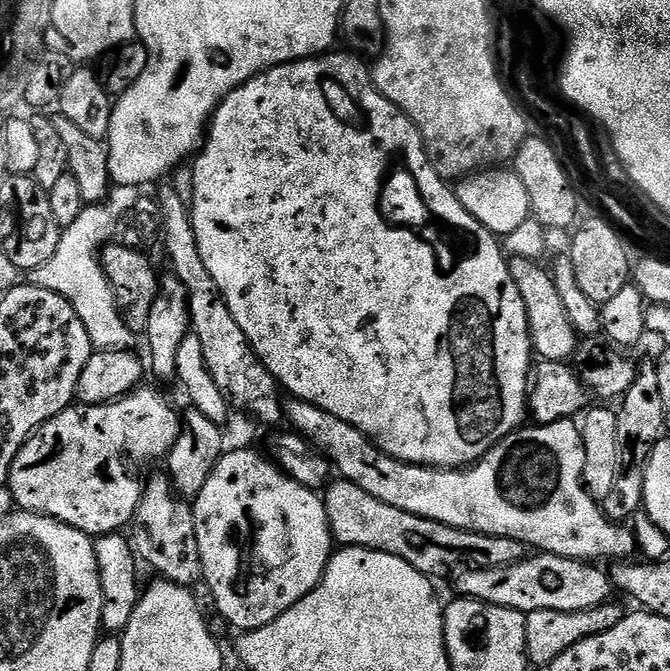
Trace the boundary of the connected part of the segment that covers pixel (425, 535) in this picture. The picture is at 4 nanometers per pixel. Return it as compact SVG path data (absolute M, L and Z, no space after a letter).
M343 478L333 479L322 499L326 506L326 518L330 522L332 538L337 545L394 554L410 562L414 570L429 578L448 575L451 577L461 570L481 572L501 568L507 564L516 564L526 556L525 545L519 544L514 538L467 532L427 520L418 514L410 514L406 510L398 510L394 506L386 506L386 502L370 498L366 490L361 490L354 486L354 482Z

